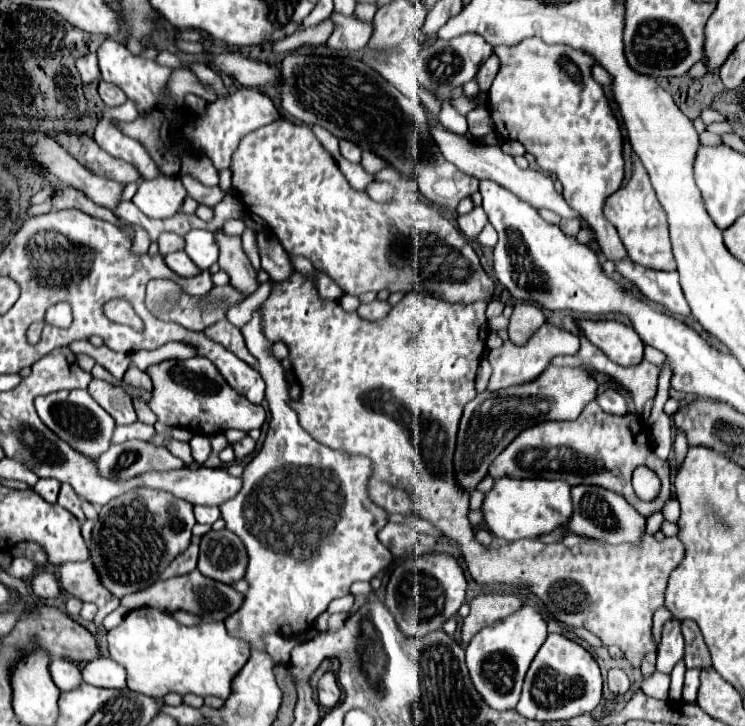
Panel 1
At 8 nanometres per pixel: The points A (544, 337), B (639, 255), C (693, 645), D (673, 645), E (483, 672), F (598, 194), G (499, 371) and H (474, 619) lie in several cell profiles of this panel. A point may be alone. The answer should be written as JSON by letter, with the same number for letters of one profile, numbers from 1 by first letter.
{"A":1,"B":2,"C":3,"D":4,"E":5,"F":6,"G":1,"H":7}

